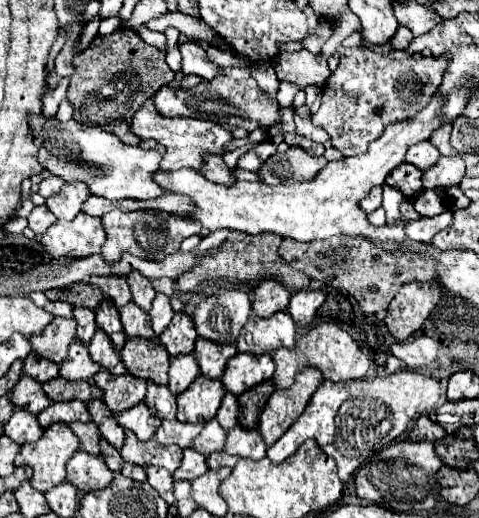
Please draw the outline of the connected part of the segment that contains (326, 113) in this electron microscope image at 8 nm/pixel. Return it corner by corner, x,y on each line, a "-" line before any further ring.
346,48
340,56
338,70
322,86
320,110
312,114
312,124
330,134
330,142
344,156
364,154
390,122
408,118
428,106
434,90
438,90
450,56
422,56
418,60
390,60
370,50

